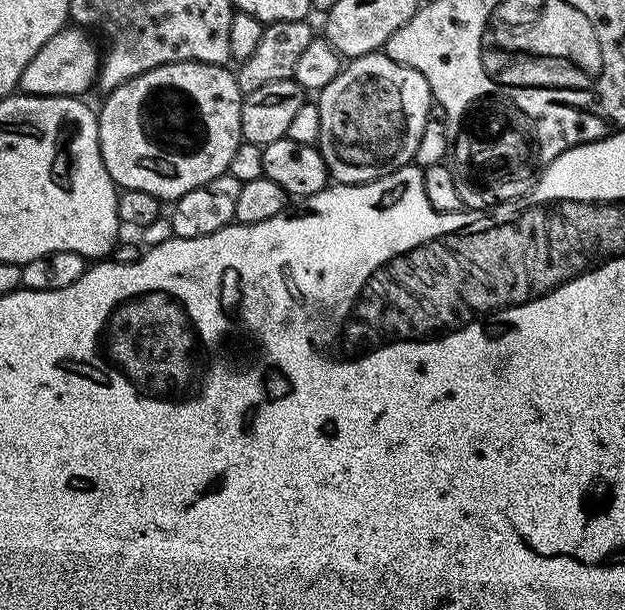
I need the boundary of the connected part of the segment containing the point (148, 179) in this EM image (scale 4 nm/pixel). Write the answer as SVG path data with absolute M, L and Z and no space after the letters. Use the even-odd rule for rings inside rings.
M169 63L132 77L132 81L109 92L103 98L102 111L100 107L97 112L100 153L112 181L127 191L152 193L157 199L173 201L188 189L227 174L232 153L244 142L240 121L243 98L237 74L221 63Z

